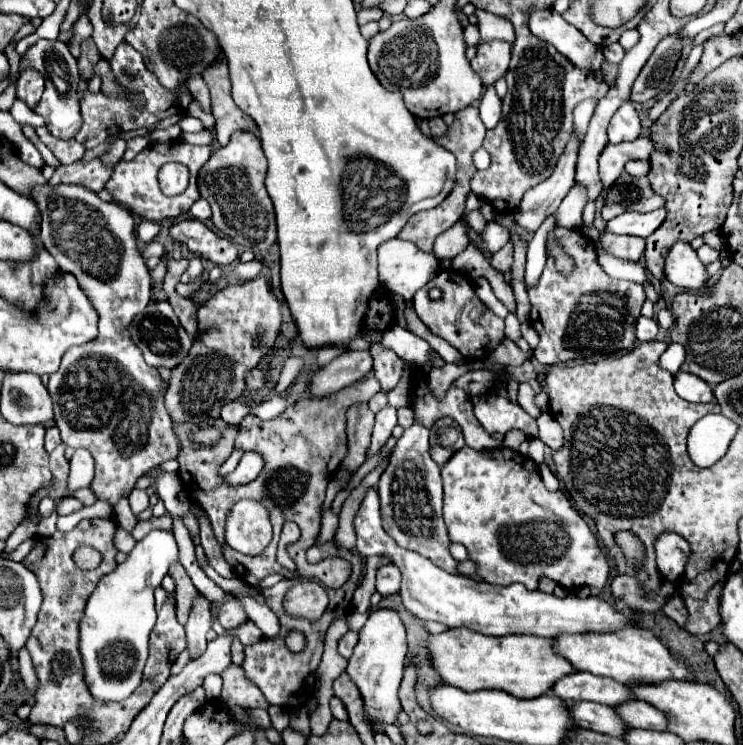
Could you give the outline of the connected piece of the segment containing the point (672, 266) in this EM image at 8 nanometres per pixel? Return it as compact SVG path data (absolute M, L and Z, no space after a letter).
M676 241L670 247L666 255L664 275L672 285L690 291L698 291L708 283L706 267L688 241Z

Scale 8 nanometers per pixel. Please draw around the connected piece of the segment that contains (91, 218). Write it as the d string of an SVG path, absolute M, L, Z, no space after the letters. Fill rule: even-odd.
M40 185L32 189L32 199L40 207L42 213L42 243L56 259L60 269L72 273L86 295L90 295L96 311L100 313L98 323L98 337L86 345L70 347L64 357L60 369L50 377L50 395L54 401L54 415L56 427L60 429L60 437L64 445L78 449L84 447L92 453L96 461L96 477L90 489L96 493L98 499L110 501L112 505L134 489L134 483L154 469L156 465L176 459L180 455L180 439L174 433L172 419L164 407L164 393L160 391L160 375L156 367L150 367L140 347L132 341L128 327L138 313L152 301L152 287L150 287L150 271L144 265L140 251L136 249L134 239L134 217L132 213L118 205L106 203L96 193L76 187L76 185L56 185L48 187ZM120 443L136 443L136 449L124 449Z

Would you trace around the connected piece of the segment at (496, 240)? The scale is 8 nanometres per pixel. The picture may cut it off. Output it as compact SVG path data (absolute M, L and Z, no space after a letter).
M490 221L488 227L486 227L486 231L482 233L482 237L484 237L486 249L492 251L492 253L496 253L498 249L502 249L502 247L506 245L506 241L508 241L508 237L510 237L510 231L508 231L506 227Z

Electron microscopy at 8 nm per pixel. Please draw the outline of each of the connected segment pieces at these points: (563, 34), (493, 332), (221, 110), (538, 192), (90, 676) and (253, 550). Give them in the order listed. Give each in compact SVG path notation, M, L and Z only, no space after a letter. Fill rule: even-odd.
M544 9L536 11L530 15L530 31L554 45L564 57L570 59L580 69L586 71L598 71L604 63L602 49L594 43L590 43L574 25L562 19L554 9Z
M452 269L440 271L430 283L426 283L420 291L416 291L414 309L416 309L416 315L424 321L424 325L434 335L444 337L464 357L488 357L492 349L504 339L504 319L496 317L482 301L478 301L470 281ZM434 287L442 291L440 299L428 297Z
M226 59L216 63L216 67L210 67L210 71L204 71L204 81L212 95L212 115L216 119L216 137L218 143L224 147L230 141L230 135L234 131L250 131L258 135L258 127L252 117L248 117L240 107L236 107L232 99L232 81L228 73Z
M572 139L568 141L564 155L558 159L554 173L524 195L520 207L514 213L514 219L520 227L536 231L548 215L556 213L560 201L566 197L566 193L574 185L576 157L578 157L578 143L576 139Z
M150 531L130 551L128 559L116 571L104 575L90 595L84 619L80 621L80 651L88 687L96 699L120 701L126 699L140 683L140 671L148 659L148 635L156 623L154 589L168 573L172 563L178 563L178 543L172 531Z
M238 501L226 519L226 543L239 552L257 555L272 539L268 513L256 501Z

